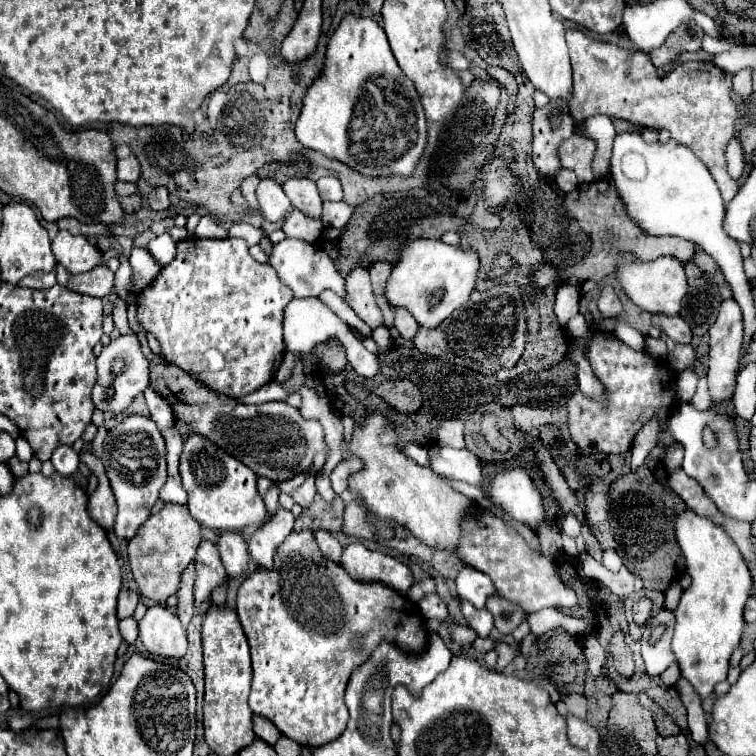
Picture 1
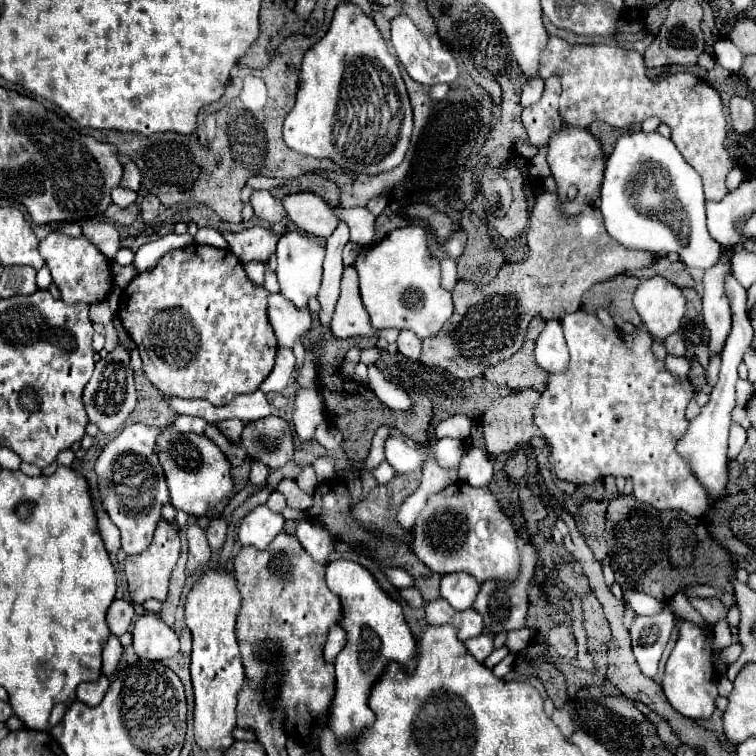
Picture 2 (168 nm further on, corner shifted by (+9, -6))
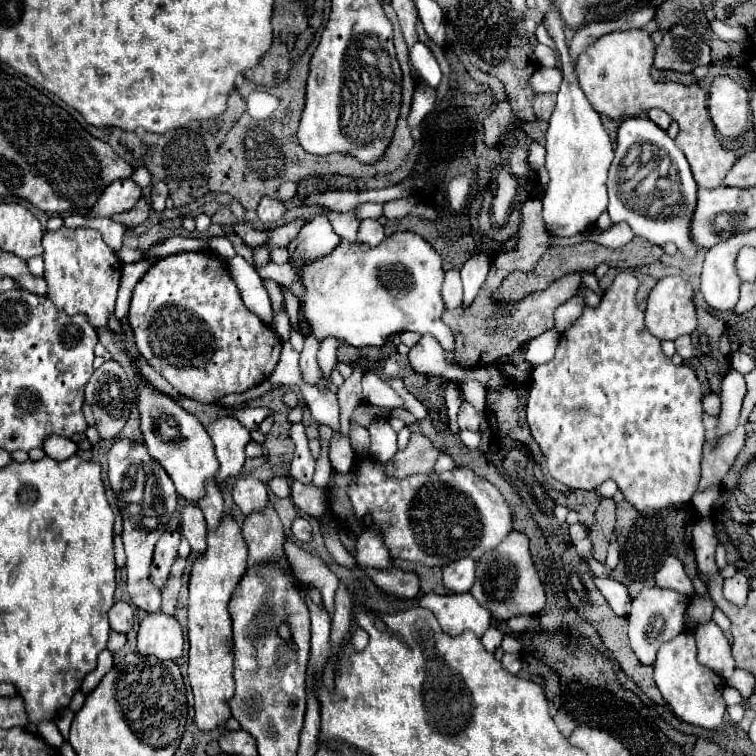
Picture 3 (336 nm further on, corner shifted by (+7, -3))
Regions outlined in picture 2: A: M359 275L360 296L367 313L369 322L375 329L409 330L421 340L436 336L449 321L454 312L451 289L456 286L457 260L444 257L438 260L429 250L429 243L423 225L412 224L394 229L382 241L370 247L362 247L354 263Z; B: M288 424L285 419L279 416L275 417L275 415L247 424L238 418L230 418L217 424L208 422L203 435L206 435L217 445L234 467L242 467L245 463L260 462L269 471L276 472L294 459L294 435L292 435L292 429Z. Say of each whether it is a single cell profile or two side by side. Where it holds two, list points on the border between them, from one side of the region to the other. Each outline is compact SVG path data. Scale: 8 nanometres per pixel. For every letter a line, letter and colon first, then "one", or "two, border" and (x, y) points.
A: two, border (441, 260), (440, 281), (445, 288), (450, 290)
B: two, border (217, 423), (217, 426), (229, 438), (235, 441), (239, 438), (239, 434), (245, 424)

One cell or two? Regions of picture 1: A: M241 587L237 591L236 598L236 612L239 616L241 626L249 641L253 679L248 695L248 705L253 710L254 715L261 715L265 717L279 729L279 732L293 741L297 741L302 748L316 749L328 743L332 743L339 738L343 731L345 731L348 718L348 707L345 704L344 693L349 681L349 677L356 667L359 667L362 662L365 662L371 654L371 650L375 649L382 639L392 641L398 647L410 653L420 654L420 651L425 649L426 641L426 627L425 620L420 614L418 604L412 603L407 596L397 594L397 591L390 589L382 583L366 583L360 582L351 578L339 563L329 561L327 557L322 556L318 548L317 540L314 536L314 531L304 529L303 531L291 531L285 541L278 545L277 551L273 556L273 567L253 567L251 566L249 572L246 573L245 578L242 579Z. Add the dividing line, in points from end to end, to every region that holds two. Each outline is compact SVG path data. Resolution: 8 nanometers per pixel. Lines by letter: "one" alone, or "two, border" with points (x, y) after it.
A: one

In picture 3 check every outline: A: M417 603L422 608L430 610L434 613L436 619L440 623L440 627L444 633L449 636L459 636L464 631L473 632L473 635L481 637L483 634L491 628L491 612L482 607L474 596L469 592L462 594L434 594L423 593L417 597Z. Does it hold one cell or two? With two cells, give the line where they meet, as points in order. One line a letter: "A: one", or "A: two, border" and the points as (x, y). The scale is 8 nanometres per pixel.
A: one

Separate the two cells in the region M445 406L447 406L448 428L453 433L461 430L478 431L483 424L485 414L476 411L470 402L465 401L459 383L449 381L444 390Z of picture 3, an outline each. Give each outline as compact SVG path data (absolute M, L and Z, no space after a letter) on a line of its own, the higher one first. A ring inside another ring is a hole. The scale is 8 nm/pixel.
M449 381L444 390L445 406L447 406L447 421L448 428L453 433L459 432L459 426L457 423L457 412L465 401L463 392L459 383L454 383L454 381Z
M464 401L457 412L457 423L459 431L472 430L478 431L480 425L483 424L485 414L476 411L470 402Z

